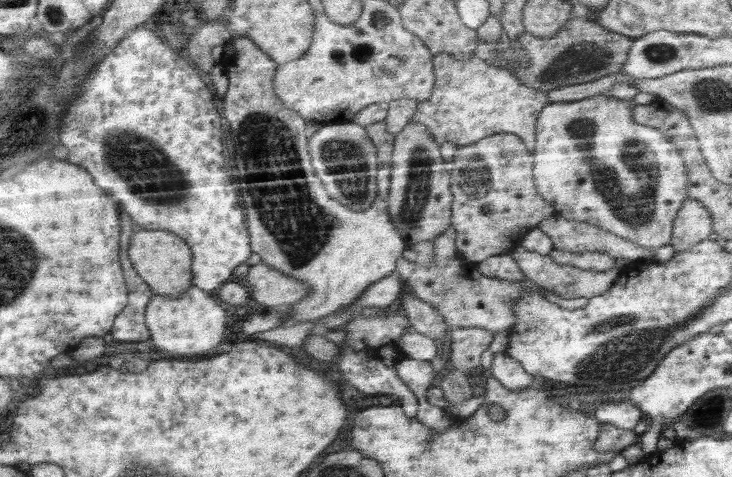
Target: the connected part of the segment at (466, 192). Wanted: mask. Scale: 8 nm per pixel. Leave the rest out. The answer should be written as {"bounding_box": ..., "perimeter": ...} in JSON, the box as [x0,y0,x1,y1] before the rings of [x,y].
{"bounding_box":[452,133,556,264],"perimeter":[[[499,133],[466,146],[458,146],[452,157],[453,230],[457,252],[466,262],[478,264],[520,247],[531,229],[556,214],[534,186],[532,158],[517,135]]]}

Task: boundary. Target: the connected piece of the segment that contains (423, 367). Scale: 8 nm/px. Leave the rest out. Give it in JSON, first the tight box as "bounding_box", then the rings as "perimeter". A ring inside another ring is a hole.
{"bounding_box":[396,358,439,398],"perimeter":[[[410,358],[402,360],[396,367],[408,389],[420,398],[426,398],[426,392],[433,387],[433,381],[439,371],[439,365],[435,362]]]}

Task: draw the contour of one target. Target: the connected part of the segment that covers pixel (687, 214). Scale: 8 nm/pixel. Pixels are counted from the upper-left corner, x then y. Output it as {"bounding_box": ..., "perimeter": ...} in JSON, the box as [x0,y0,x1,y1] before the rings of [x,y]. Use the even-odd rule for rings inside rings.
{"bounding_box":[670,198,713,253],"perimeter":[[[688,198],[681,206],[674,224],[674,238],[670,244],[679,253],[709,239],[713,232],[710,210],[698,199]]]}

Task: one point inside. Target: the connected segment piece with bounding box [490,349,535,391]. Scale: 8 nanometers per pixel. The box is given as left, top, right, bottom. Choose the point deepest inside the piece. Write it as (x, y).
(509, 371)

